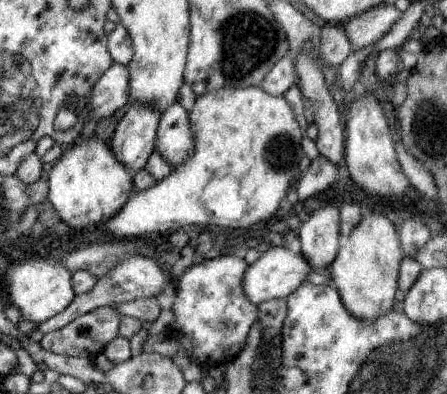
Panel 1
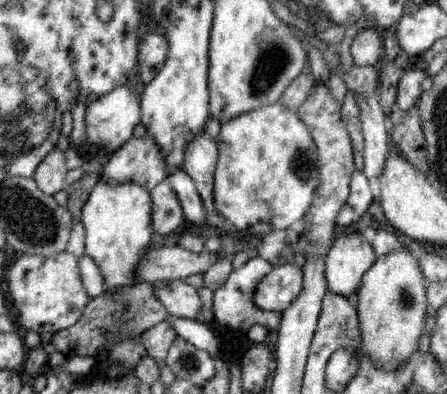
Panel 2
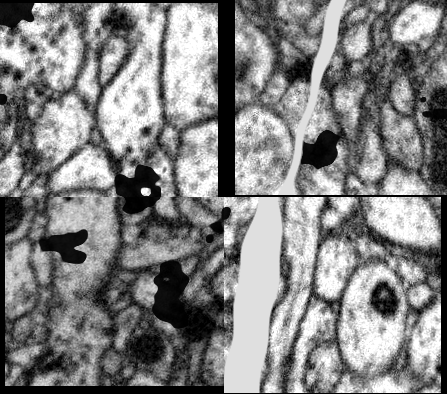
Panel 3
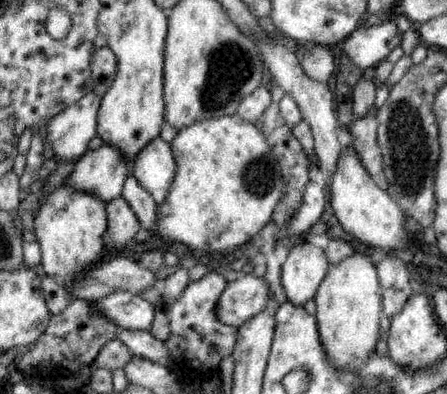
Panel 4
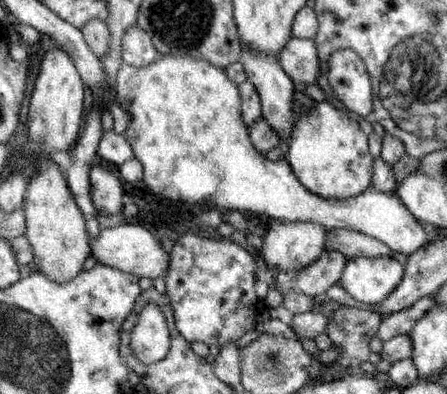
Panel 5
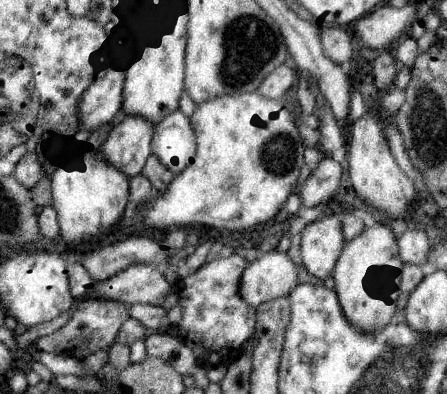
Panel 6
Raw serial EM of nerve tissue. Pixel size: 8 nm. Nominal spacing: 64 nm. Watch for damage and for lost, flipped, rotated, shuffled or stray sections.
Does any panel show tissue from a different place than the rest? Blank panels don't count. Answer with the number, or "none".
none

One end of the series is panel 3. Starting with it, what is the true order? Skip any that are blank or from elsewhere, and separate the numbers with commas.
3, 2, 4, 6, 1, 5

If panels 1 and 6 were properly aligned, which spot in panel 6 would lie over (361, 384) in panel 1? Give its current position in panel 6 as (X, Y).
(361, 384)

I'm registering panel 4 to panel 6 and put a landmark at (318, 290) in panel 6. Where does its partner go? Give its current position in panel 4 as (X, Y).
(298, 309)

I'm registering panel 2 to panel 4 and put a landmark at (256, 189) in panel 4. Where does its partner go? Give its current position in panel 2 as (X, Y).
(301, 173)

